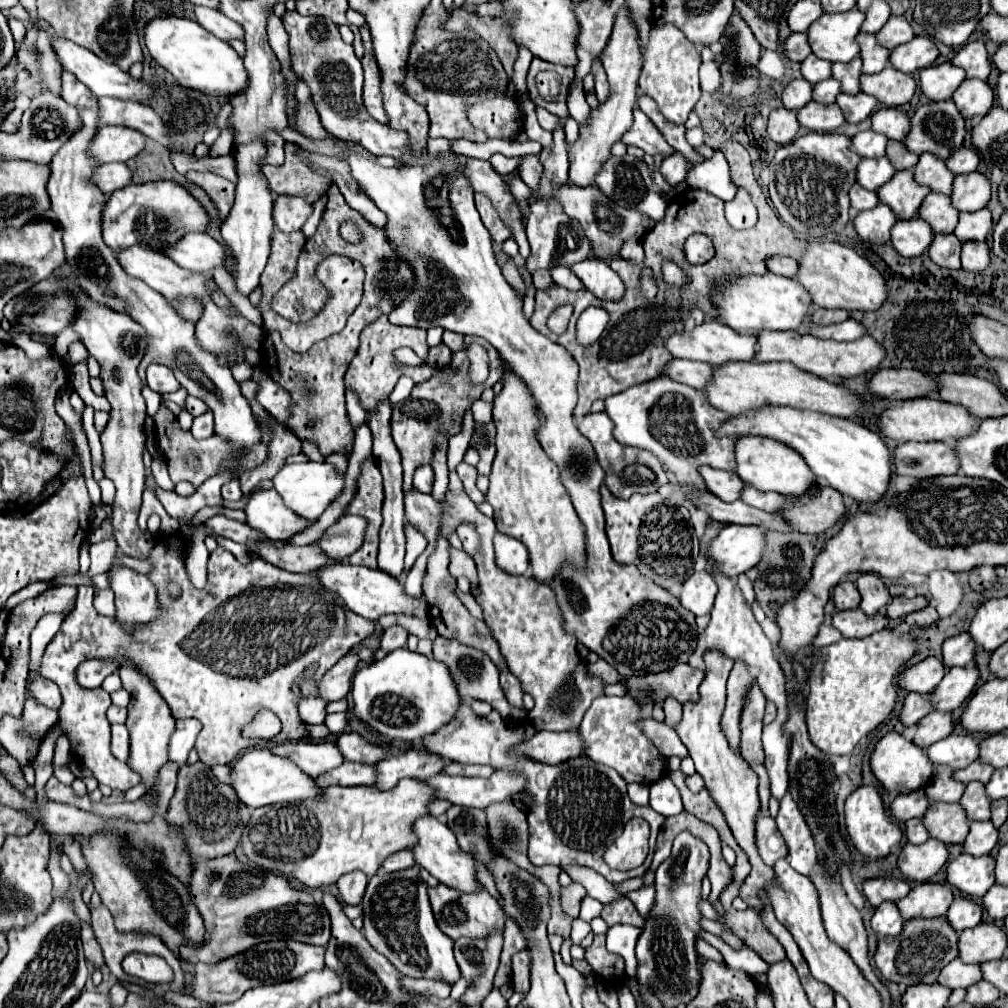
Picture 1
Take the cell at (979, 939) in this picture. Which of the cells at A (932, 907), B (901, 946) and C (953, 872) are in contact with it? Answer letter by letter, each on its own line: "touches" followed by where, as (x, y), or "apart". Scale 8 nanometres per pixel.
A: apart
B: touches (957, 945)
C: apart

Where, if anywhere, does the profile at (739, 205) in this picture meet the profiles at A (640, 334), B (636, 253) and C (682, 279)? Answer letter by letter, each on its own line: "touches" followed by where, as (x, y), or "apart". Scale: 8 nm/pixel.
A: touches (731, 225)
B: apart
C: apart

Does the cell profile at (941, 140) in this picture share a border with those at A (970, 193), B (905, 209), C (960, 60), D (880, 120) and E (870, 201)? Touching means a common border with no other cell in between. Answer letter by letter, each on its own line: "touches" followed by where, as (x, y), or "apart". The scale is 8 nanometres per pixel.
A: apart
B: apart
C: apart
D: touches (909, 129)
E: apart

